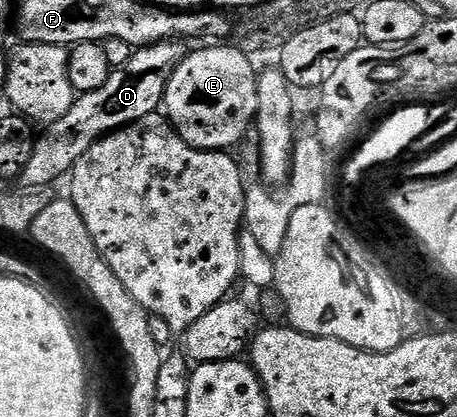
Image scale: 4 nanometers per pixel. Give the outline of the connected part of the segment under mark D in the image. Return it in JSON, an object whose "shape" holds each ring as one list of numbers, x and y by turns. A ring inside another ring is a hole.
{"shape":[[184,40,163,41,138,49,124,68,112,70,109,79,97,91,80,94,67,115,52,124,44,137,42,134,36,140,35,150,29,163,25,163,21,178,23,189,46,190,46,185,53,184,58,177,66,178,75,168,77,159,81,159,100,138,156,112,162,106,173,71,187,57,189,47,186,45]]}

